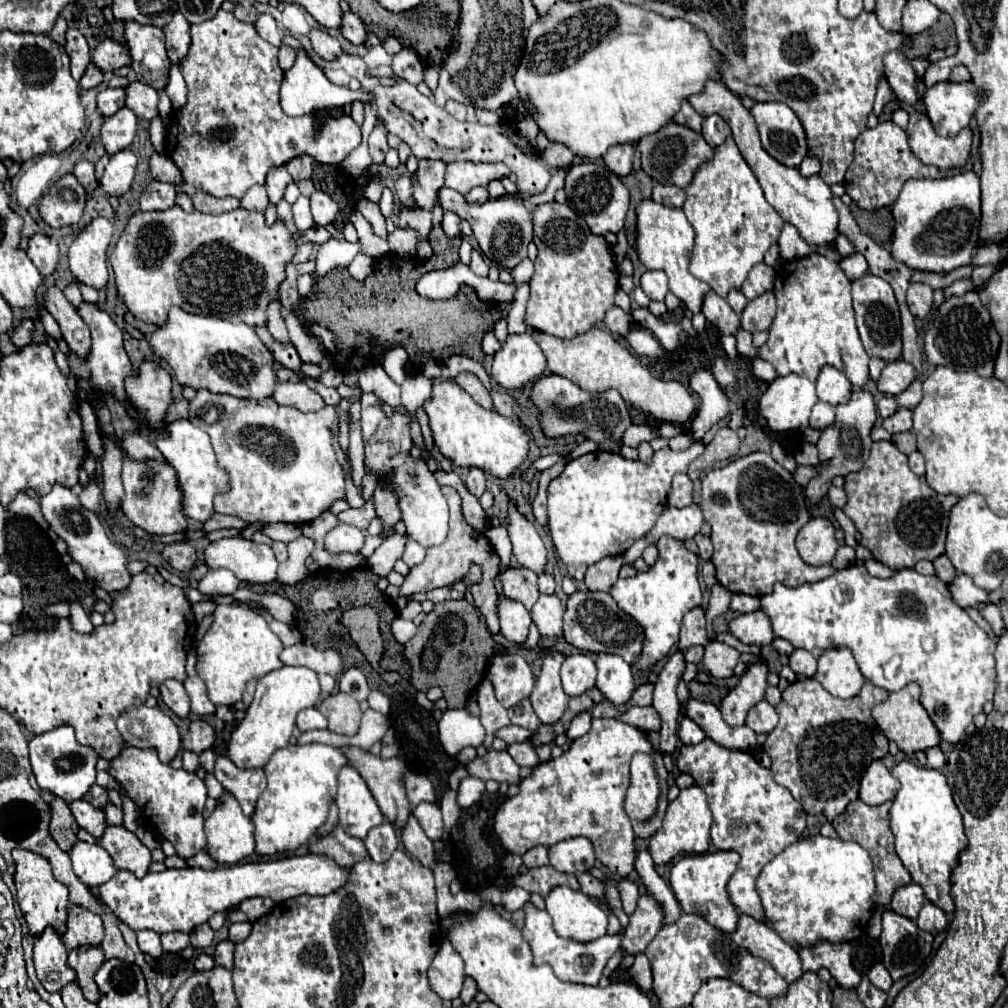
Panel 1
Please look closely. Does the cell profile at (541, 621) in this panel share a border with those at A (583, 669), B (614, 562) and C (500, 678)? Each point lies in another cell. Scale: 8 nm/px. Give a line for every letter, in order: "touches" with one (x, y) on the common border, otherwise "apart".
A: apart
B: apart
C: apart

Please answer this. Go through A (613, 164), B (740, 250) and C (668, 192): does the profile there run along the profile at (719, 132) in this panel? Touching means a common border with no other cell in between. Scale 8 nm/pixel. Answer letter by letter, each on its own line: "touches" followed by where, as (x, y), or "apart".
A: apart
B: touches (722, 142)
C: apart

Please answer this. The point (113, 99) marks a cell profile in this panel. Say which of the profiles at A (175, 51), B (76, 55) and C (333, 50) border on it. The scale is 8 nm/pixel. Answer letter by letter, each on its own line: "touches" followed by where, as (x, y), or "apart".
A: apart
B: apart
C: apart

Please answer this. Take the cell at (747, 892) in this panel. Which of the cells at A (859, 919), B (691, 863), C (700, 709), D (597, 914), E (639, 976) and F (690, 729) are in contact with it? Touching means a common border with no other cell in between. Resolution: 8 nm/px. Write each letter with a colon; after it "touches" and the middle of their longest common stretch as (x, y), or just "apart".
A: touches (760, 872)
B: touches (732, 875)
C: touches (725, 747)
D: apart
E: apart
F: touches (694, 743)

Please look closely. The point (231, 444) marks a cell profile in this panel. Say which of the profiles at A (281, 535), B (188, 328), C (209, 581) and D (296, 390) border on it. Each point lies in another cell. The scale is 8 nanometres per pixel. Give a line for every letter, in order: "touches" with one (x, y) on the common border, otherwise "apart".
A: touches (283, 522)
B: touches (233, 395)
C: apart
D: touches (296, 407)

